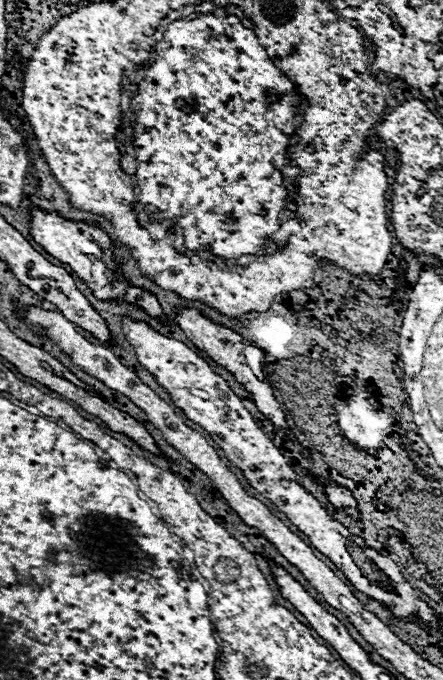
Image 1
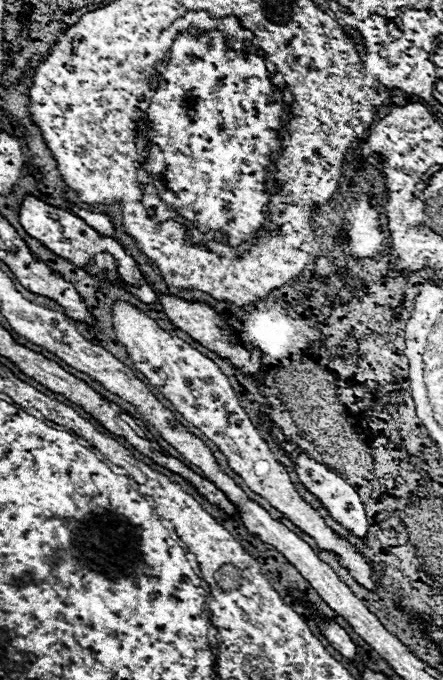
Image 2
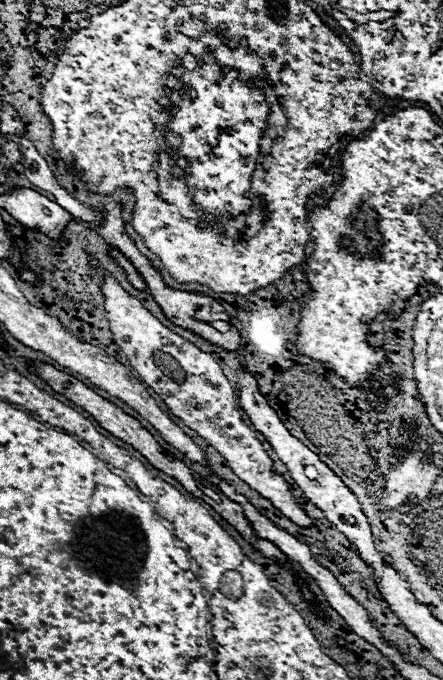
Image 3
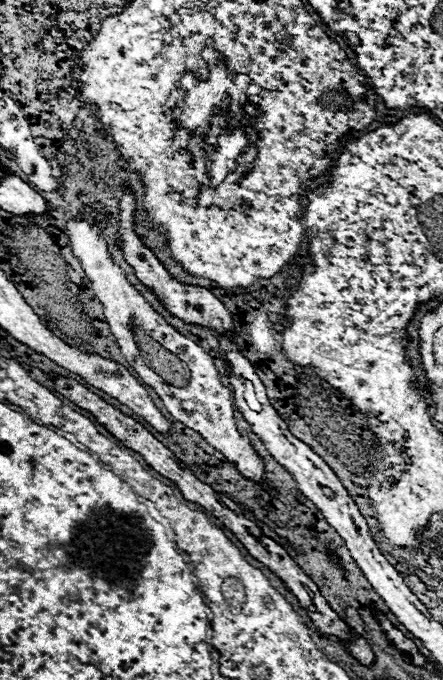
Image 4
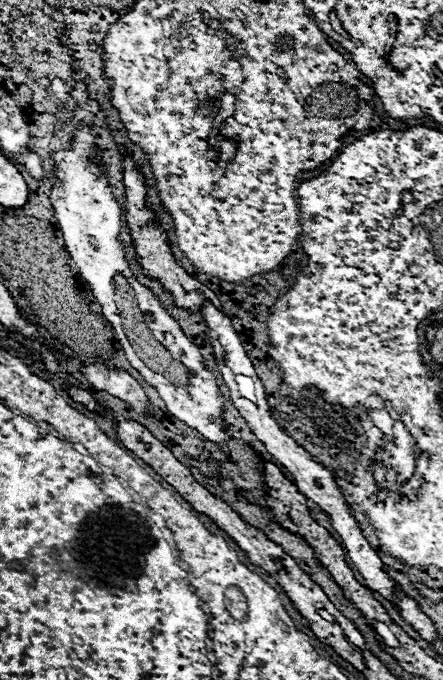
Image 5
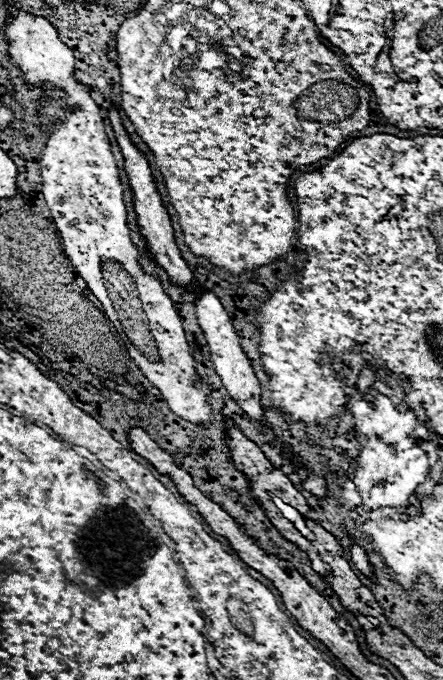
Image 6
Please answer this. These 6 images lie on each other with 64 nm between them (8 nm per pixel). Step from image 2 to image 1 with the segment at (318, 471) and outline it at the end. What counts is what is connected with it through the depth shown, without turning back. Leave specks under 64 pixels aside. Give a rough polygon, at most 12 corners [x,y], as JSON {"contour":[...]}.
{"contour":[[320,484],[336,508],[346,506],[358,516],[356,500],[344,486]]}

